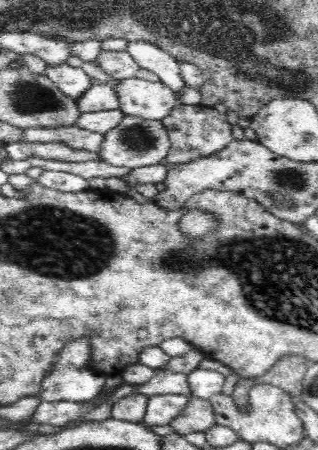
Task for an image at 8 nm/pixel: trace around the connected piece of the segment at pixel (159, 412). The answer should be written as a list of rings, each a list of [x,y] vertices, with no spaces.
[[[157,395],[148,399],[147,411],[142,419],[147,425],[167,425],[179,416],[189,403],[190,397],[185,395]]]

